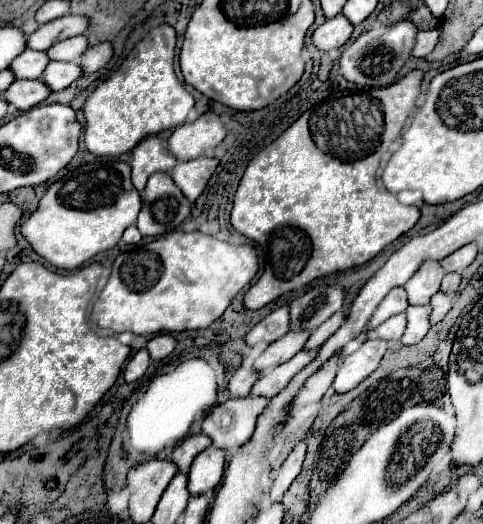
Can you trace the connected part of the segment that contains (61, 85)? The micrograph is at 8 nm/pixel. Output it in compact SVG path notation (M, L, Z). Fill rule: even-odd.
M49 62L41 80L45 82L45 86L49 86L49 90L57 92L57 90L65 90L81 76L83 72L77 62Z

